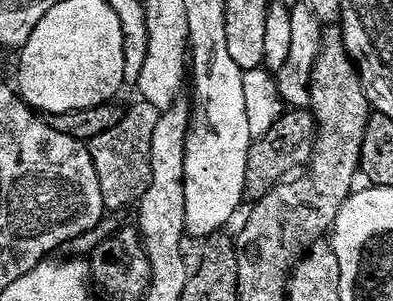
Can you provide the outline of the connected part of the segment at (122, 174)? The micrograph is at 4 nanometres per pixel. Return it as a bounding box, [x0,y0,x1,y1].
[86,114,152,211]

